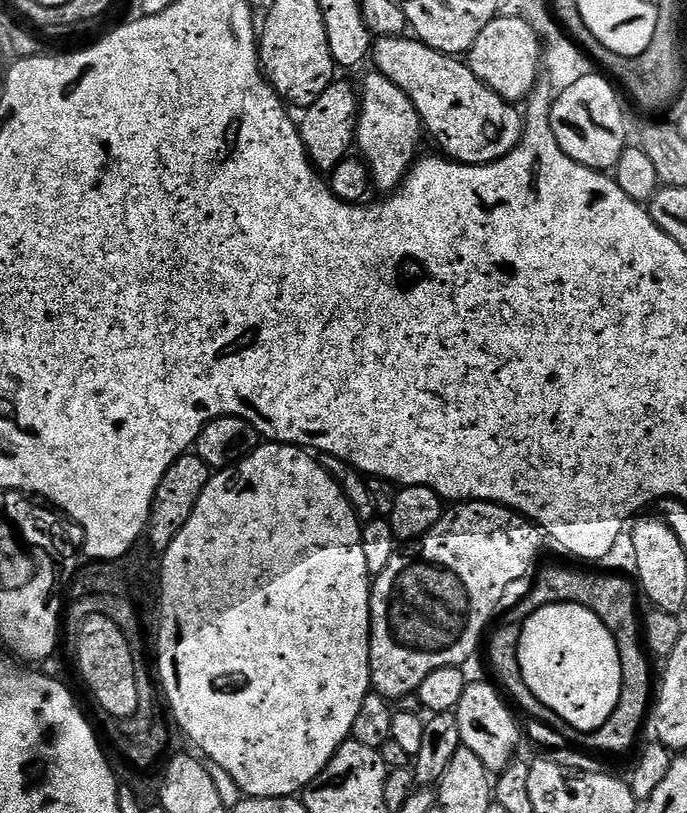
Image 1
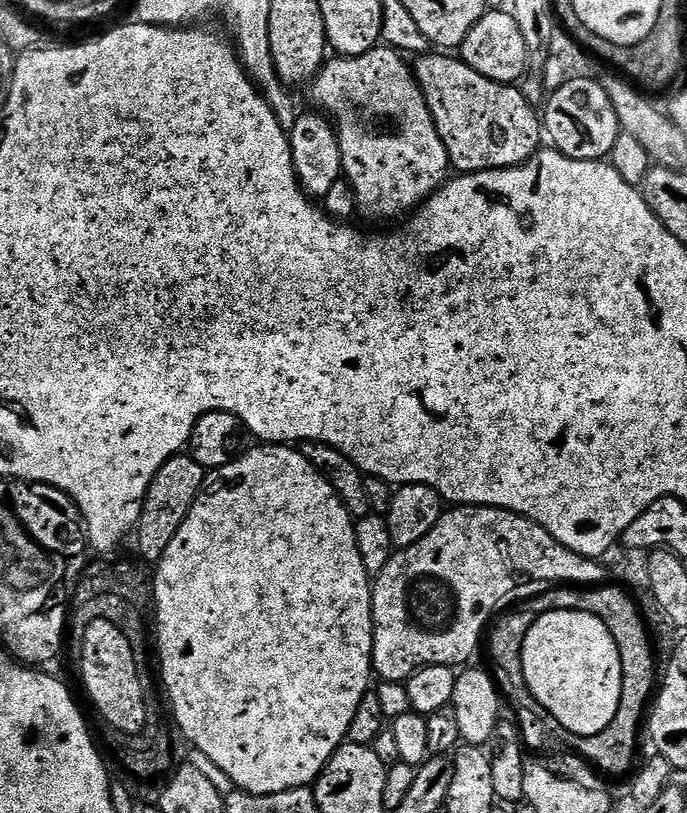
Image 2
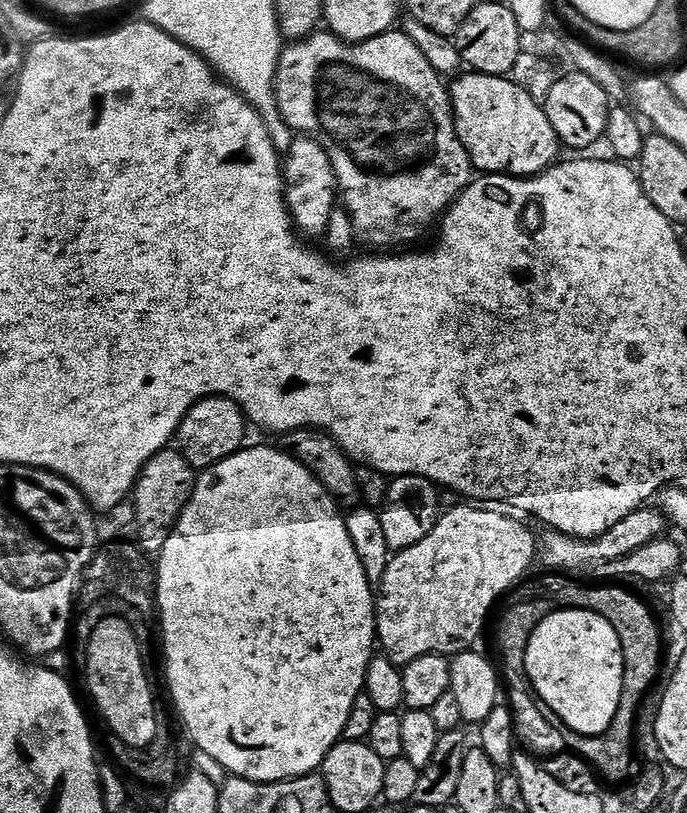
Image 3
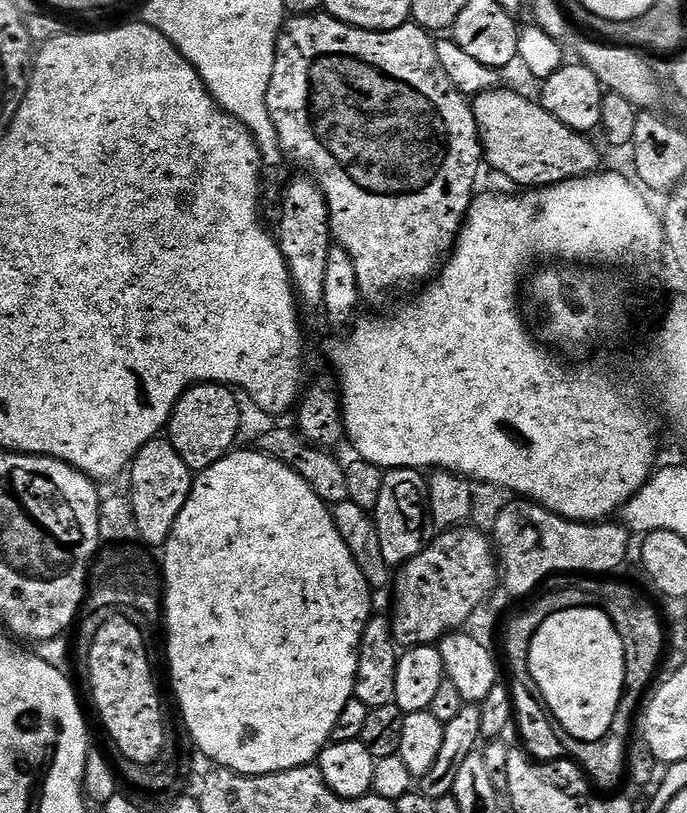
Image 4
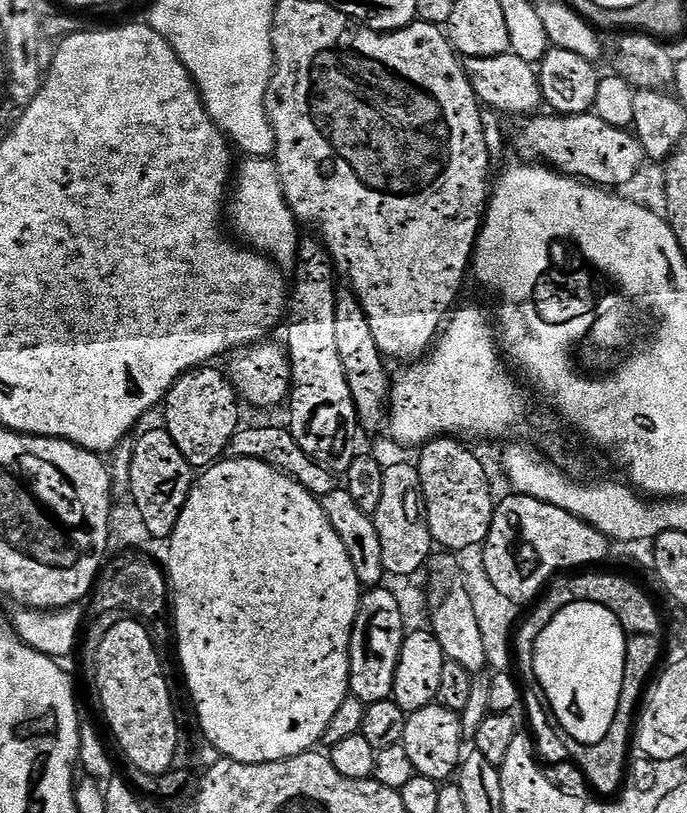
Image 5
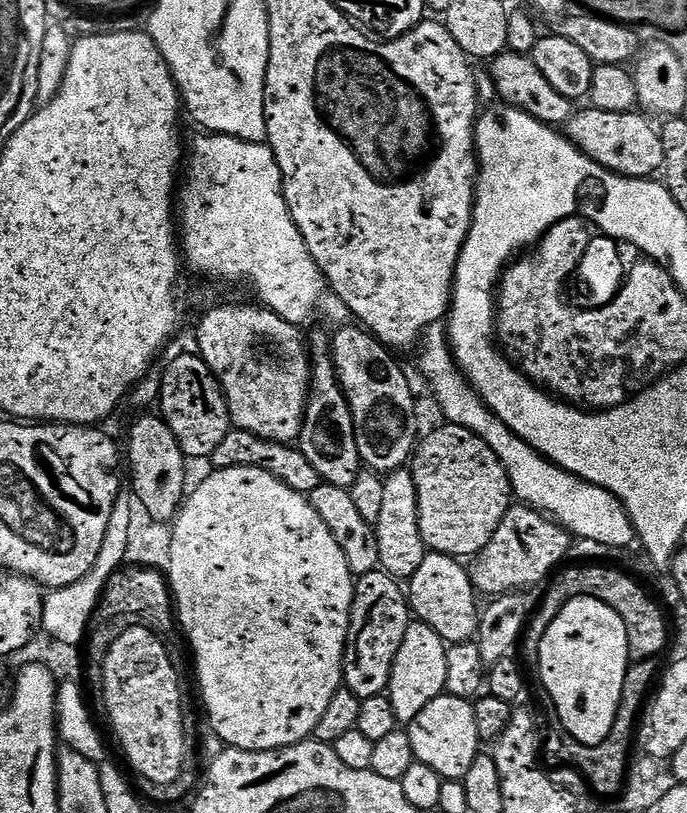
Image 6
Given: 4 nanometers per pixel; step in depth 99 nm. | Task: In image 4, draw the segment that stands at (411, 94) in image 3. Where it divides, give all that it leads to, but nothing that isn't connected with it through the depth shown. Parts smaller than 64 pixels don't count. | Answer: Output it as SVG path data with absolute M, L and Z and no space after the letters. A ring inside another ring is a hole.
M321 10L321 11L319 11L319 12L310 12L310 13L307 13L307 14L296 14L296 15L293 15L293 16L292 16L292 17L291 17L291 18L288 18L288 19L285 19L285 22L284 22L284 26L283 26L283 28L281 28L281 29L280 29L280 37L279 37L279 38L278 38L278 42L277 42L277 43L276 43L276 61L275 61L275 62L274 62L274 74L273 74L273 75L272 75L272 77L271 77L271 78L270 78L270 90L269 90L269 91L268 91L268 93L267 93L267 94L266 94L266 102L267 102L267 103L268 103L268 109L269 109L269 110L270 110L270 118L274 118L274 126L275 126L275 128L277 128L277 130L278 130L278 138L279 138L279 139L280 139L280 141L281 141L281 142L282 142L282 150L283 150L283 151L284 151L284 154L285 154L285 157L287 157L287 159L288 159L288 160L289 160L289 161L291 161L291 163L292 163L292 160L293 160L293 162L294 162L294 163L296 163L296 164L301 164L301 166L302 166L302 167L304 167L304 168L301 168L301 169L304 169L304 170L307 170L307 171L308 171L308 172L309 172L309 173L311 173L311 175L312 175L312 176L313 176L313 177L314 177L314 179L315 179L315 181L316 181L316 183L317 183L317 184L319 184L319 185L320 185L320 189L322 189L322 191L323 191L323 192L324 192L324 193L325 193L325 194L326 194L326 202L327 202L327 203L328 203L328 209L329 209L329 210L330 210L330 226L331 226L331 227L332 227L332 239L333 239L333 241L335 241L335 243L336 243L336 244L337 244L337 245L338 245L338 246L339 246L339 248L341 248L341 249L342 249L342 250L346 250L346 254L350 254L350 258L354 258L354 270L358 270L358 286L359 286L359 287L360 287L360 294L361 294L361 297L363 297L363 299L364 299L364 300L365 300L365 301L368 301L368 300L380 300L380 299L382 299L382 298L383 298L383 296L384 296L384 295L386 295L386 294L387 294L387 292L392 292L392 291L394 291L394 290L395 290L395 288L400 288L400 287L402 287L402 286L403 286L403 284L416 284L416 283L417 283L417 284L416 284L416 285L419 285L419 284L420 284L420 283L421 283L421 282L428 282L428 281L431 281L431 280L432 280L432 279L433 279L433 277L435 277L435 276L436 276L436 275L437 275L437 273L439 273L439 271L440 271L440 269L441 269L441 267L442 267L442 265L443 265L443 264L444 264L444 263L445 263L445 261L447 261L447 259L448 259L448 257L449 257L449 255L450 255L450 253L451 253L451 251L452 251L452 249L453 249L453 248L455 248L455 246L456 246L456 236L457 236L457 234L459 234L459 233L460 233L460 227L462 227L462 226L463 226L463 225L464 225L464 220L465 220L465 219L466 219L466 218L467 218L467 216L468 216L468 207L469 207L469 206L471 206L471 205L472 205L472 202L473 202L473 199L474 199L474 197L475 197L475 196L476 196L476 195L477 195L477 192L478 192L478 187L477 187L477 188L476 188L476 179L478 179L478 178L479 178L479 176L480 176L480 164L481 164L481 168L482 168L482 161L483 161L483 160L484 160L484 148L483 148L483 146L481 146L481 144L480 144L480 131L479 131L479 130L478 130L478 126L477 126L477 125L476 125L476 119L475 119L475 118L474 118L474 114L473 114L473 113L472 113L472 106L471 106L471 103L470 103L470 100L469 100L469 97L467 97L467 96L464 96L464 95L463 95L463 94L461 94L461 93L460 93L460 92L459 92L459 90L458 90L458 89L457 89L457 88L456 88L456 87L455 87L455 86L454 86L454 82L450 82L450 77L449 77L449 76L447 76L447 74L446 74L446 70L442 70L442 62L438 62L438 54L437 54L437 53L436 53L436 40L435 40L435 39L433 39L433 37L432 37L432 36L431 36L431 35L430 35L430 33L429 33L429 31L428 31L428 29L426 29L426 28L421 28L421 27L420 27L420 25L419 25L419 24L417 24L417 23L415 23L415 22L409 22L409 23L407 23L407 24L403 24L403 25L402 25L402 26L398 26L398 27L397 27L397 28L395 28L395 29L394 29L394 30L386 30L386 31L385 31L385 32L375 32L375 31L374 31L374 30L366 30L366 29L365 29L365 28L355 28L355 27L354 27L354 26L350 26L350 25L349 25L349 24L347 24L347 23L346 23L346 22L342 22L342 21L341 21L341 20L339 20L339 19L338 19L338 18L334 18L334 17L333 17L333 16L329 16L329 15L328 15L328 13L327 13L327 12L325 12L325 11L323 11L323 10Z

